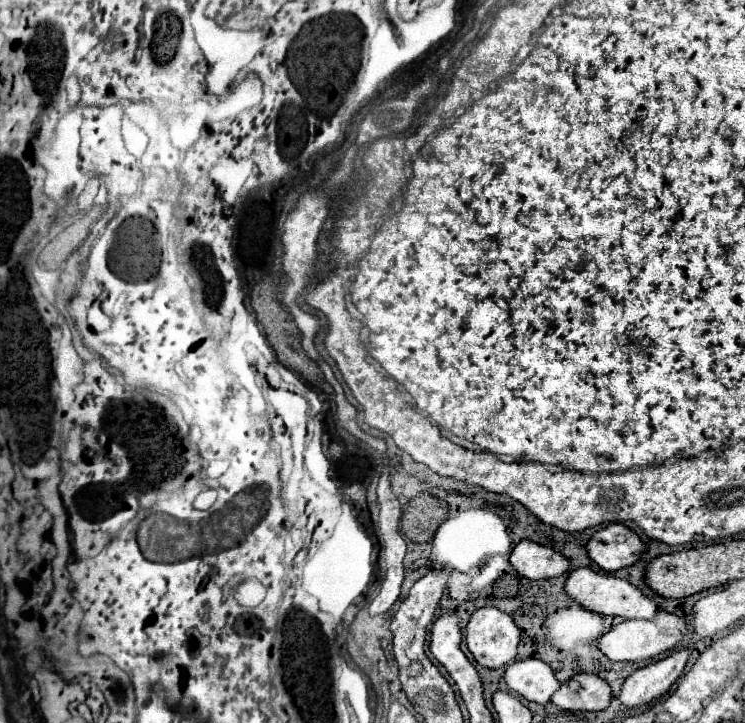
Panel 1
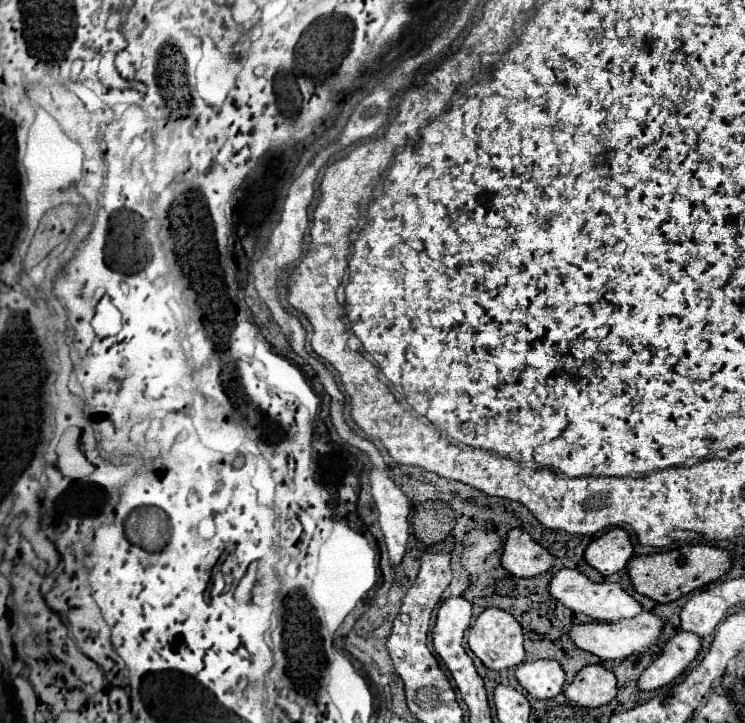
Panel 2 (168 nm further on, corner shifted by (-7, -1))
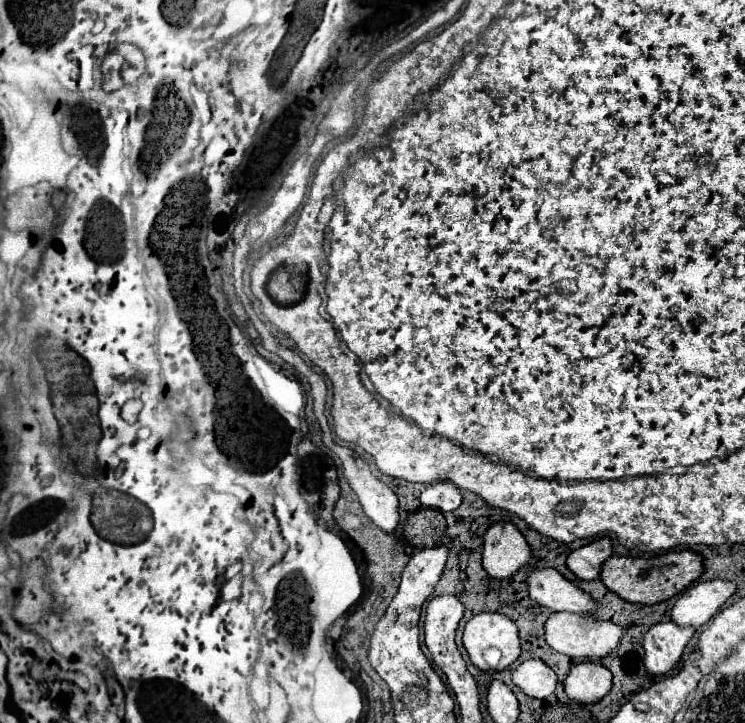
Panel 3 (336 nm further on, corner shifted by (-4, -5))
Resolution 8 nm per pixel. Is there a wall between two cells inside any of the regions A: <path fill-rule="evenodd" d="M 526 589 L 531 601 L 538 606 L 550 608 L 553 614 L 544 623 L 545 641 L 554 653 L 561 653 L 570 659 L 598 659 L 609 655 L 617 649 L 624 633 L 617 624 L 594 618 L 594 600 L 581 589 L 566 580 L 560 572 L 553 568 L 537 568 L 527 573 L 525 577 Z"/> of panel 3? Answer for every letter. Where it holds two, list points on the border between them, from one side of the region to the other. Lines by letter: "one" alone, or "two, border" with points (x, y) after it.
A: two, border (553, 611), (564, 610), (574, 613), (591, 614)

